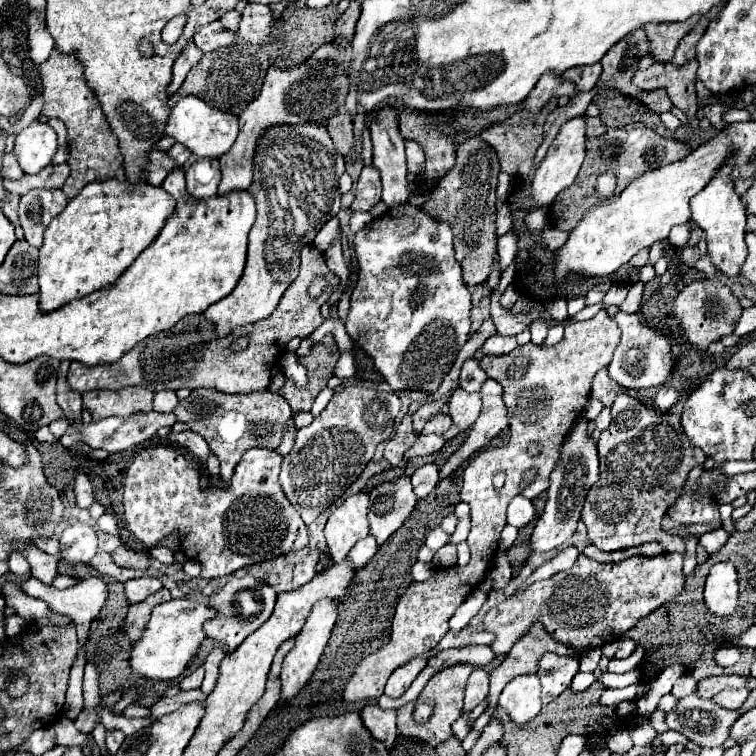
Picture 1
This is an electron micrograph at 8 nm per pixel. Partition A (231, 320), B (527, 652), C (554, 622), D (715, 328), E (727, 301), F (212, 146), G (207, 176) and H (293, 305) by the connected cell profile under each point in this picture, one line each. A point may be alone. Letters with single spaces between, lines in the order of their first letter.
A
B
C
D E
F
G
H

